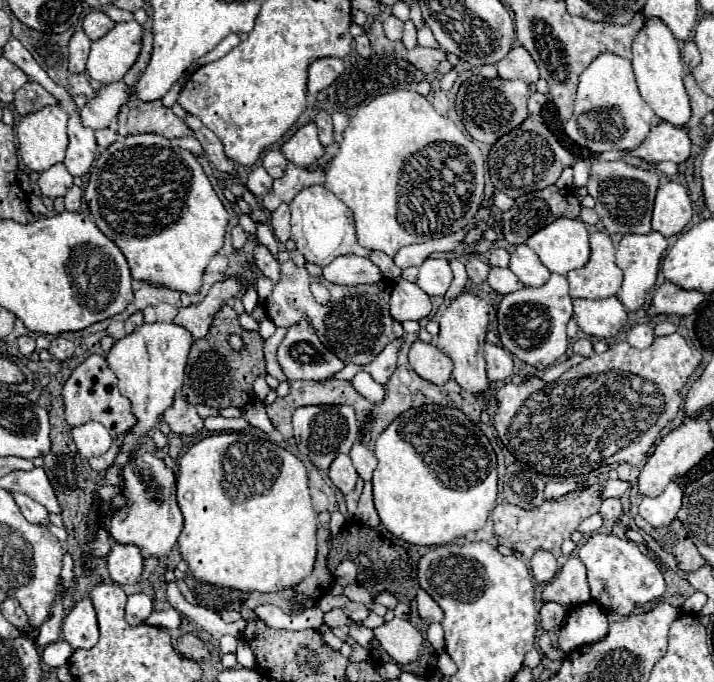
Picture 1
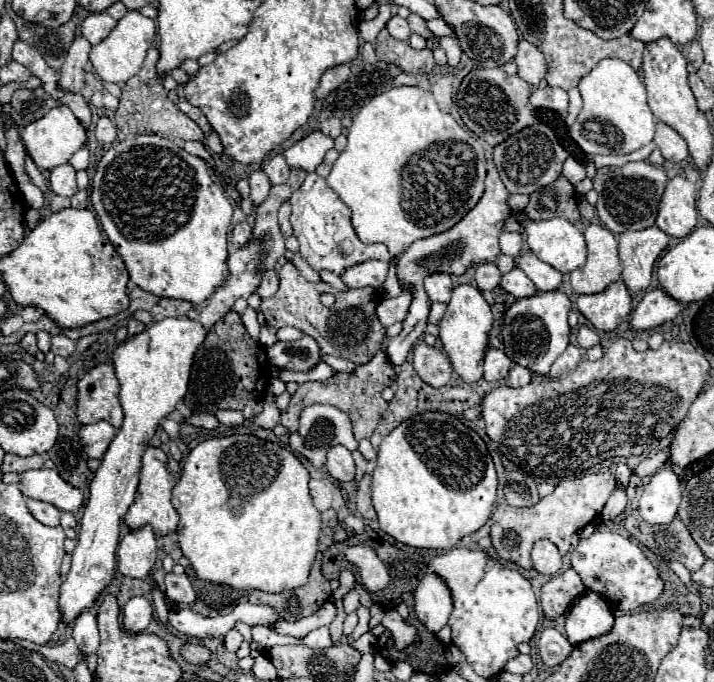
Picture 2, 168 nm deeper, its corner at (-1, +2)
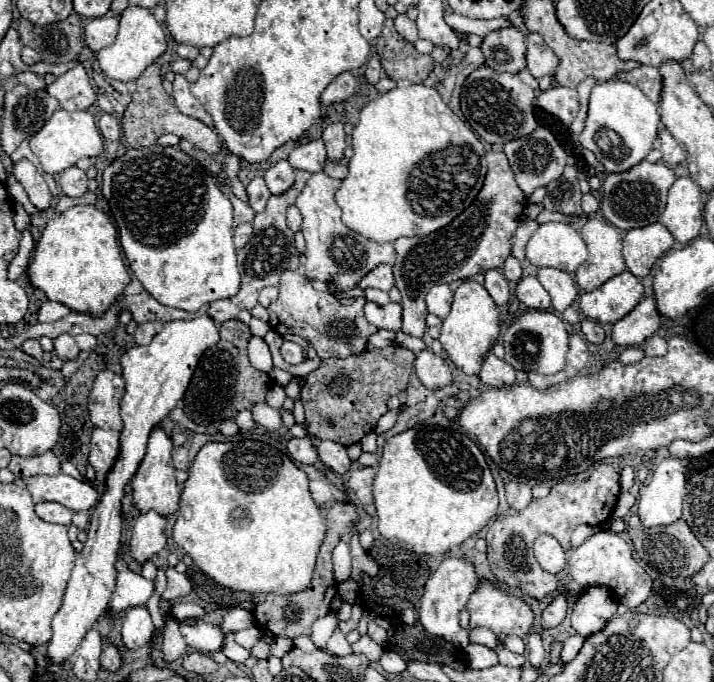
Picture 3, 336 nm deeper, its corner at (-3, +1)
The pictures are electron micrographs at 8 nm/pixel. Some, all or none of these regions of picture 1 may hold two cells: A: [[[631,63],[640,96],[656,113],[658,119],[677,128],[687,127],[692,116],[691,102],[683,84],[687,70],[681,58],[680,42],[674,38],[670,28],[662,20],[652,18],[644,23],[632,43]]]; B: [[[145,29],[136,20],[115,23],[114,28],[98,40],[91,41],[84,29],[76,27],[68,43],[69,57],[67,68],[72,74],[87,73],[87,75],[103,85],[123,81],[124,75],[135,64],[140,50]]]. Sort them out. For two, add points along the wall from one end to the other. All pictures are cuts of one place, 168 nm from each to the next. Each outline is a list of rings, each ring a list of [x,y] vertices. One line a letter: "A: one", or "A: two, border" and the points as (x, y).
A: one
B: two, border (92, 41), (85, 63), (85, 72)

